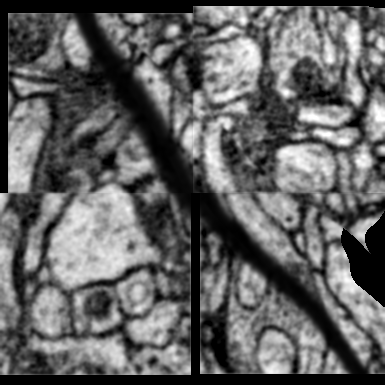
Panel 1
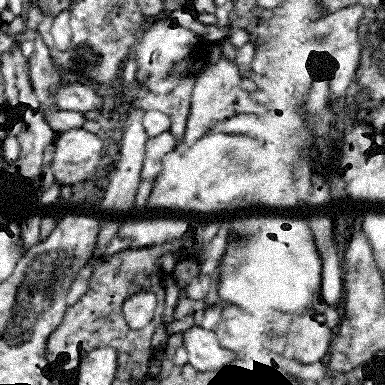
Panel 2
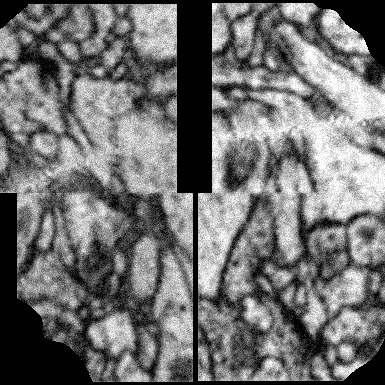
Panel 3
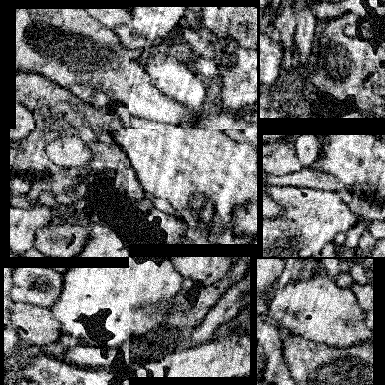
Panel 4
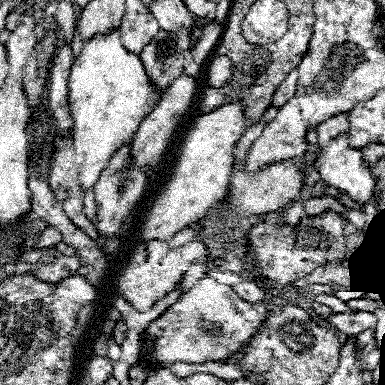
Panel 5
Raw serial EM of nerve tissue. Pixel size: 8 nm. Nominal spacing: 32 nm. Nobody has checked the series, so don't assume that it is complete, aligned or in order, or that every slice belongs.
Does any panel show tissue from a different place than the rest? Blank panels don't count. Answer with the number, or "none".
none

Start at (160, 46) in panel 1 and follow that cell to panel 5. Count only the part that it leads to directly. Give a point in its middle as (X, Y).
(119, 334)

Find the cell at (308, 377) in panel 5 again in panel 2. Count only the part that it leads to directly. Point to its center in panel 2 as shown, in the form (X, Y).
(105, 22)

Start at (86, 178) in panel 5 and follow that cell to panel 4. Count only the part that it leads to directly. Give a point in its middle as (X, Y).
(108, 296)

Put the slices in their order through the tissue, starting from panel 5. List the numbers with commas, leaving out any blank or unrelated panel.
5, 3, 4, 1, 2

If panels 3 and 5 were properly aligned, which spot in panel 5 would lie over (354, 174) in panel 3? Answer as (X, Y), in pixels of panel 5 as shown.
(103, 100)

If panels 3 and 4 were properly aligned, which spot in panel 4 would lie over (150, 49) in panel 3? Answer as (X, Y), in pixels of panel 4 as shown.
(302, 282)

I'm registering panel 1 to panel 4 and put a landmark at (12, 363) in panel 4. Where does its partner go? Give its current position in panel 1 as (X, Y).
(6, 341)

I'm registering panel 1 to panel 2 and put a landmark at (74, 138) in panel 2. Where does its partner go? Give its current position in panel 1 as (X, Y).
(315, 150)

